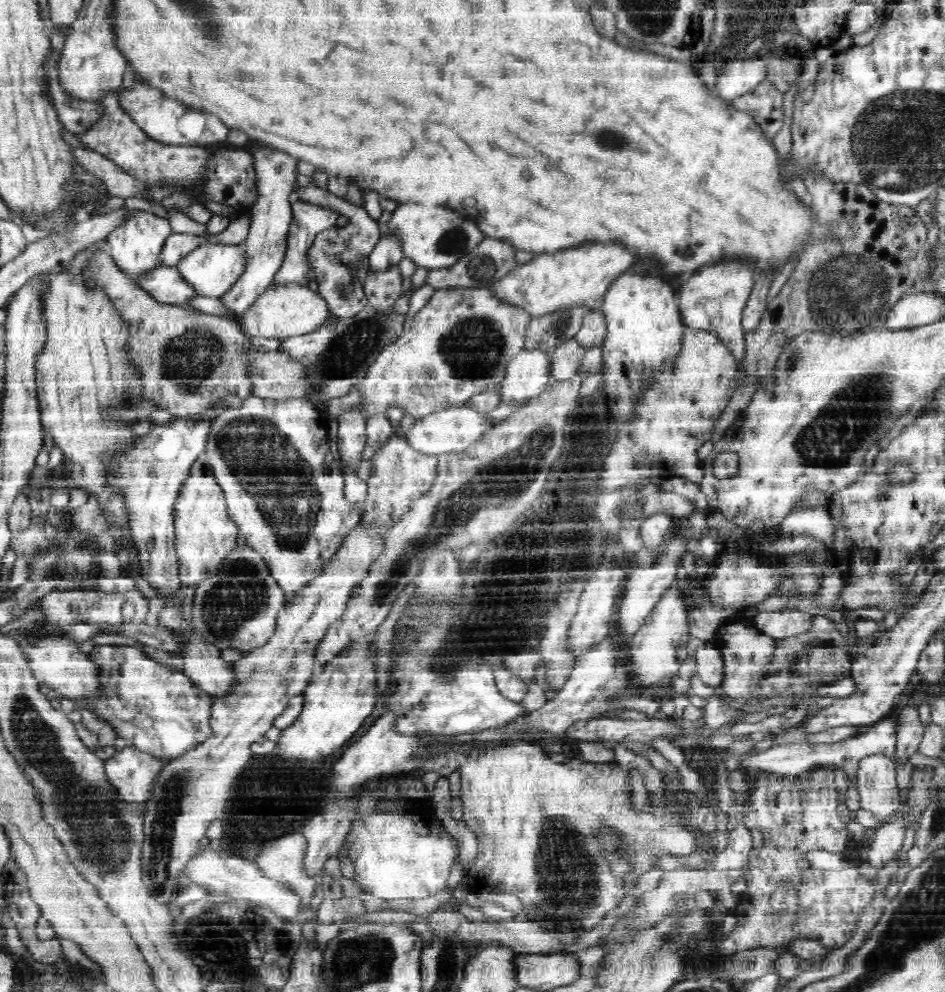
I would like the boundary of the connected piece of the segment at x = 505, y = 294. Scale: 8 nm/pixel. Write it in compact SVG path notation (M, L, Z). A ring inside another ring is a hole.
M578 248L578 252L562 252L562 256L534 256L534 258L521 265L516 265L498 280L492 281L487 286L487 292L497 302L512 306L517 310L528 314L528 318L540 318L546 314L558 313L562 310L574 310L581 308L586 313L600 311L608 288L620 279L624 272L630 271L633 264L628 252L622 252L622 248Z

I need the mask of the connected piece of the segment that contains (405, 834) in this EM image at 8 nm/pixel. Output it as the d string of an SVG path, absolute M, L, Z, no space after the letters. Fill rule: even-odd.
M386 811L367 813L354 822L345 841L348 855L355 864L354 879L365 893L382 900L388 898L426 898L446 886L456 856L457 845L450 835L446 838L430 834L418 836L418 827L404 824L404 818L392 818Z

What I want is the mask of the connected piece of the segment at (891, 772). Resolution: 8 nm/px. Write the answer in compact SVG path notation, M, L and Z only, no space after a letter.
M874 754L866 756L859 764L856 774L856 787L859 790L859 806L870 811L877 819L888 821L901 807L900 791L896 783L896 772L893 758Z

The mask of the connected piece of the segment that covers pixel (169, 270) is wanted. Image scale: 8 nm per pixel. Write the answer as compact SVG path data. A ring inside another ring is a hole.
M156 265L131 277L136 288L162 304L183 305L190 300L193 290L179 275L175 266Z

